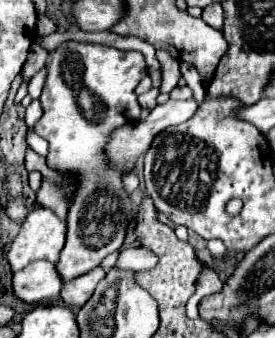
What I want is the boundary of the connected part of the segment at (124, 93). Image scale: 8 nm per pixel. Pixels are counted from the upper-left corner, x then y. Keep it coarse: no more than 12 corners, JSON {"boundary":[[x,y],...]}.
{"boundary":[[65,41],[49,53],[35,133],[77,173],[63,283],[119,251],[135,217],[103,159],[139,121],[137,51]]}

